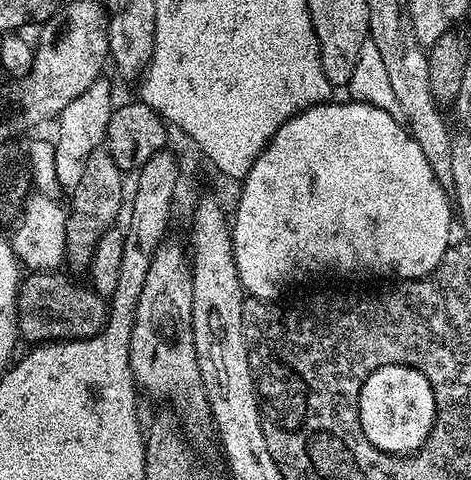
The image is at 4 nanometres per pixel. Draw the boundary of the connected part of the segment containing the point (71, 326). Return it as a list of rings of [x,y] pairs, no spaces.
[[[53,270],[27,274],[18,288],[18,329],[21,338],[31,339],[31,344],[87,339],[98,334],[108,322],[107,300],[93,286],[58,274],[62,273]]]

